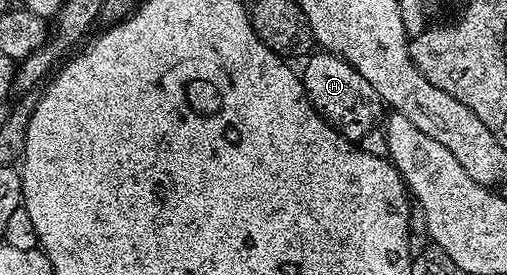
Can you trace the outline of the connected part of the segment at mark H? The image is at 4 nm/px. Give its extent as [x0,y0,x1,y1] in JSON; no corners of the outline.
[300,52,384,140]

